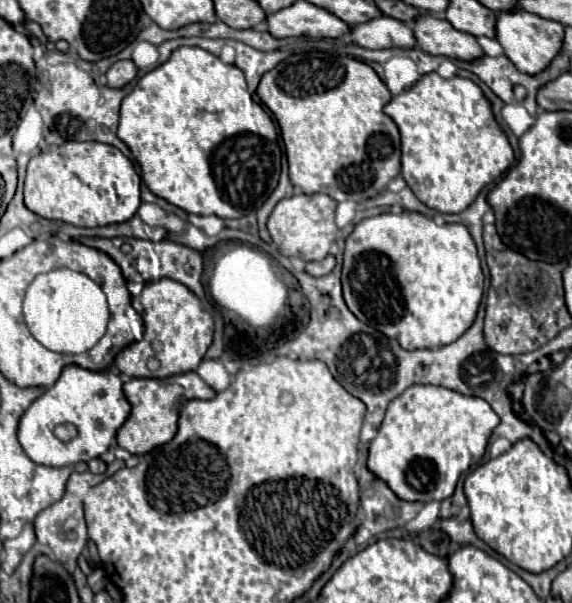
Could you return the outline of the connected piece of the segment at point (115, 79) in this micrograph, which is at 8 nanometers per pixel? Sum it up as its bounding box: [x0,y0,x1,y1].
[107,61,137,87]

